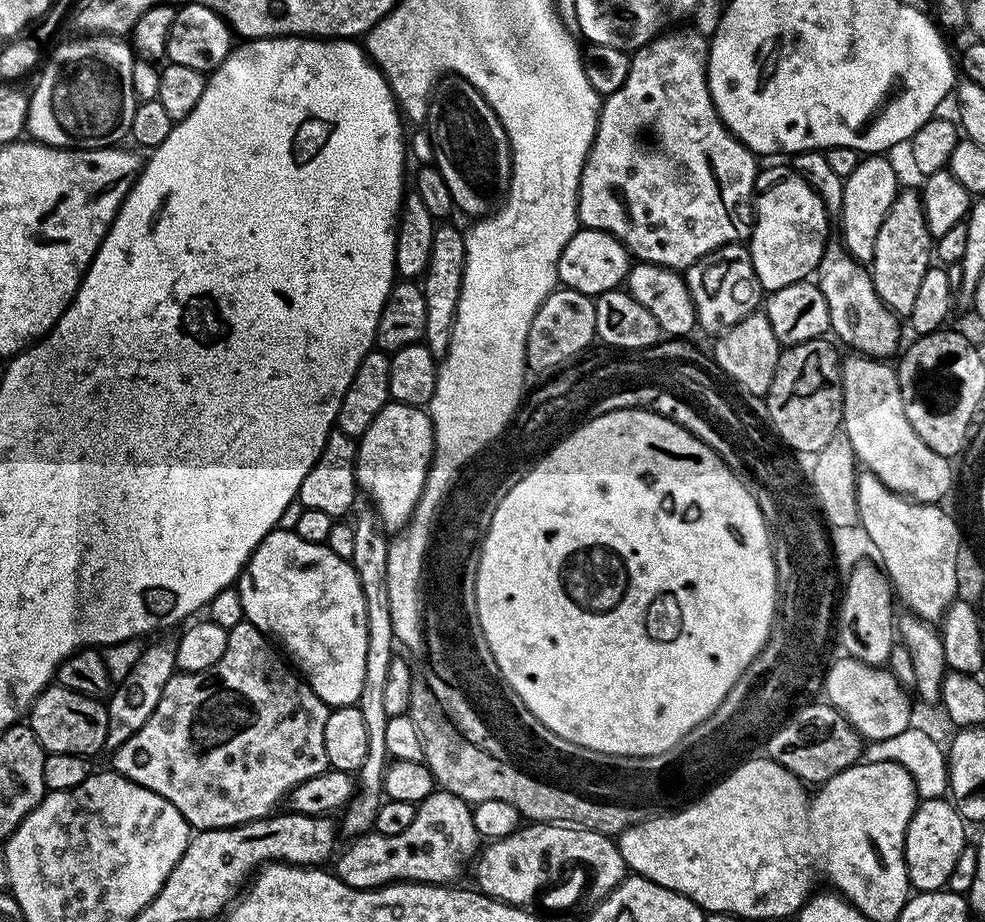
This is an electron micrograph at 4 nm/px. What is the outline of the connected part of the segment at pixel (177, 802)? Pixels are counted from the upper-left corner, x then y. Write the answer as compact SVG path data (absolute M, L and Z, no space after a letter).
M249 620L229 628L226 654L210 670L177 671L166 682L166 690L162 690L154 714L146 718L146 726L138 734L130 734L111 753L111 771L166 798L183 814L192 830L237 828L239 824L268 819L292 789L306 782L306 778L314 778L314 774L329 771L326 758L329 705L324 705L325 697L318 695L307 680L284 665L285 657L278 648L276 653L275 647Z

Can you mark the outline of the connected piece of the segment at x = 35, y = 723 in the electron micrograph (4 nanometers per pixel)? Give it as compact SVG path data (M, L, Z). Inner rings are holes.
M55 682L43 688L26 713L26 722L34 730L45 753L88 756L108 743L108 709L95 696L78 694Z

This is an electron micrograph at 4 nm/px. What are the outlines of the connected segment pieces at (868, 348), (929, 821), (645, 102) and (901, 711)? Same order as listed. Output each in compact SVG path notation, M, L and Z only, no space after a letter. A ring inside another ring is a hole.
M828 250L820 260L819 276L818 286L830 310L831 335L836 335L835 339L841 345L842 343L849 344L853 353L877 358L895 357L901 347L900 324L902 320L892 309L884 305L882 298L878 298L872 285L871 275L865 269L863 272L850 257Z
M921 799L917 803L916 813L910 818L910 826L904 839L908 882L917 893L938 891L947 885L954 870L954 862L958 862L958 854L962 854L966 847L964 828L966 821L960 816L951 799Z
M673 30L665 31L663 34L656 37L656 39L650 41L648 44L641 44L631 53L630 56L630 74L626 74L626 80L618 86L618 90L614 90L609 96L603 97L598 113L598 123L596 125L596 137L592 140L592 148L588 152L588 158L584 162L584 172L580 175L580 195L576 197L576 215L585 225L601 230L607 230L617 237L622 238L623 243L626 245L629 253L633 257L639 258L641 261L649 264L661 264L663 268L675 268L677 270L686 270L690 265L696 263L698 260L703 260L705 256L710 252L715 252L717 248L722 248L726 244L733 243L737 239L736 236L736 224L732 220L736 220L740 216L740 211L744 207L749 207L750 201L754 196L754 189L756 186L756 177L758 175L758 163L757 157L741 143L739 139L718 118L716 111L712 106L712 99L710 98L710 92L708 90L708 45L709 41L703 34L695 30L689 30L689 32L672 32Z
M847 654L841 657L841 660L833 659L824 674L822 692L827 703L835 706L868 742L893 738L910 727L914 720L912 704L908 701L910 692L903 688L899 678L887 667L863 664Z

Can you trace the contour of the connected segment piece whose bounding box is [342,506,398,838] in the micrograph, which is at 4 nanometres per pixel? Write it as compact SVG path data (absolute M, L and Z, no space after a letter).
M365 506L360 513L355 513L356 520L352 524L354 530L354 554L350 561L352 568L358 574L358 582L362 586L362 594L366 598L366 678L362 678L362 694L360 695L358 706L362 710L362 718L366 721L366 742L368 749L366 750L366 762L362 762L358 773L358 787L356 795L348 803L347 808L343 809L344 828L342 824L342 832L348 835L348 838L355 838L364 835L365 832L373 831L376 827L376 819L378 818L378 810L384 795L384 770L389 763L390 757L386 750L386 722L388 715L386 714L385 705L385 687L386 677L390 671L390 662L394 653L397 651L398 645L396 635L394 634L394 622L390 622L390 593L386 586L386 562L388 561L388 545L389 537L382 531L381 525L378 523L378 517L371 507Z

